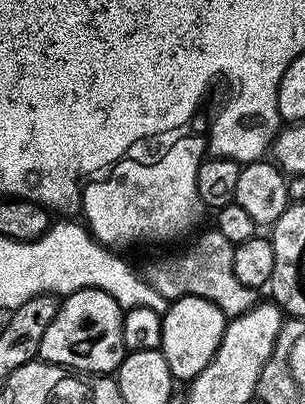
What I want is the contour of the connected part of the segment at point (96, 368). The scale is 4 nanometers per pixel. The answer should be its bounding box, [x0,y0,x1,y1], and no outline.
[39,287,126,373]

